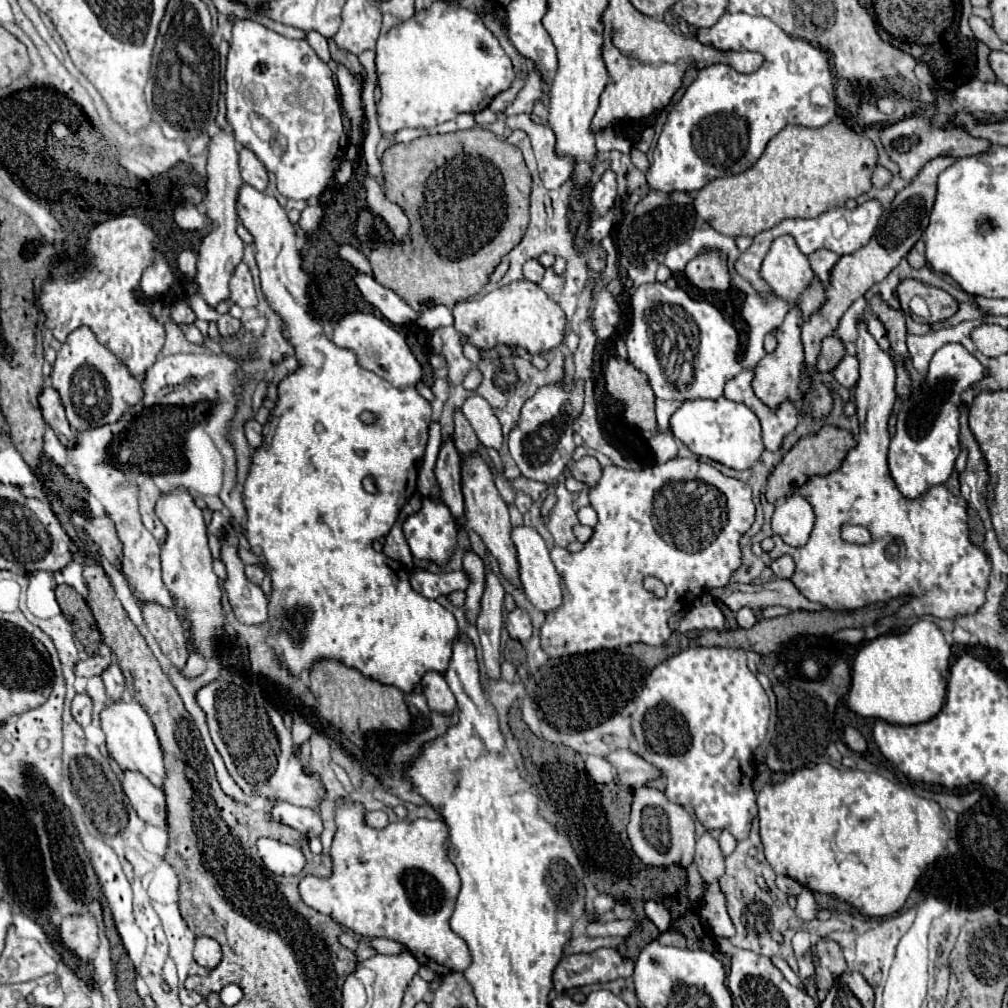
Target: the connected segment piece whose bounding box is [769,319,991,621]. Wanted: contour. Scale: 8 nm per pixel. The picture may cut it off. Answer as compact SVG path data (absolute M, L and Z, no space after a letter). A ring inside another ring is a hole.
M863 319L857 321L857 329L861 373L853 391L861 423L857 445L845 455L841 469L823 477L811 477L799 489L817 515L809 541L793 549L774 534L775 547L769 551L769 557L779 559L781 555L791 555L795 561L795 573L791 577L795 587L807 599L823 603L831 611L855 611L871 603L887 603L909 595L913 603L899 607L897 619L933 615L955 621L959 615L973 615L985 603L991 559L969 539L967 503L961 497L949 493L945 485L935 485L911 501L895 487L887 467L887 419L897 399L895 363L869 335ZM843 523L867 527L871 543L853 545L839 539L839 527Z

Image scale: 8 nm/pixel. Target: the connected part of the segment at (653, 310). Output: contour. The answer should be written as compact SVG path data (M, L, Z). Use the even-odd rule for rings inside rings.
M647 283L631 295L631 319L627 325L625 345L633 365L649 377L649 383L659 399L719 399L729 379L739 375L743 367L737 361L737 331L723 315L707 301L693 301L683 289L669 289L663 283Z

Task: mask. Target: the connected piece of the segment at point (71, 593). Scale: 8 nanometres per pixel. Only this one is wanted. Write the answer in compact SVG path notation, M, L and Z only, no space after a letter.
M59 585L55 589L55 593L57 593L57 601L59 601L63 615L73 625L73 631L75 631L77 639L83 643L85 651L89 655L97 655L99 645L101 645L101 633L97 629L97 623L91 615L91 609L85 603L85 599L69 585Z

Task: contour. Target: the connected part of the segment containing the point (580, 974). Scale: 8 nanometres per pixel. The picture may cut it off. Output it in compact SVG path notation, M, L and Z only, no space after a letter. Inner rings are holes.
M597 949L587 955L565 955L553 971L553 987L557 993L593 985L607 983L609 979L631 977L633 961L623 959L615 949Z

